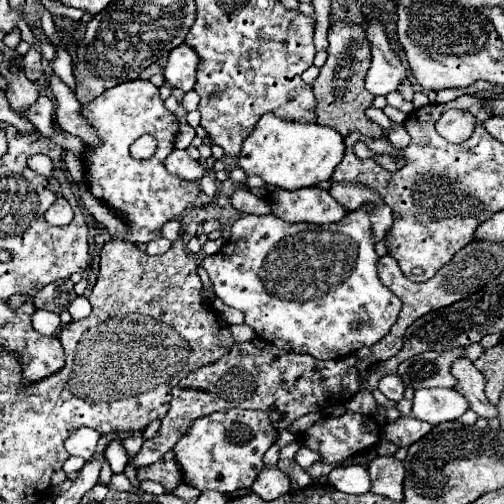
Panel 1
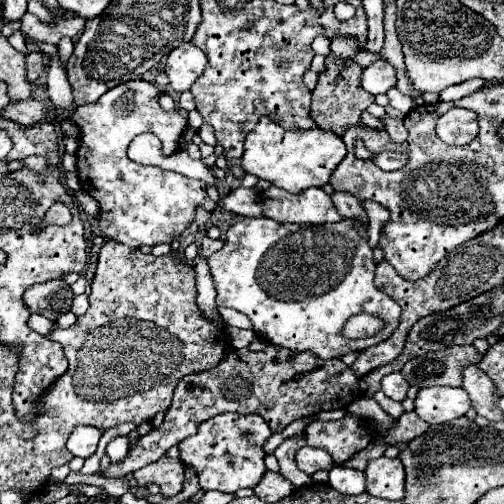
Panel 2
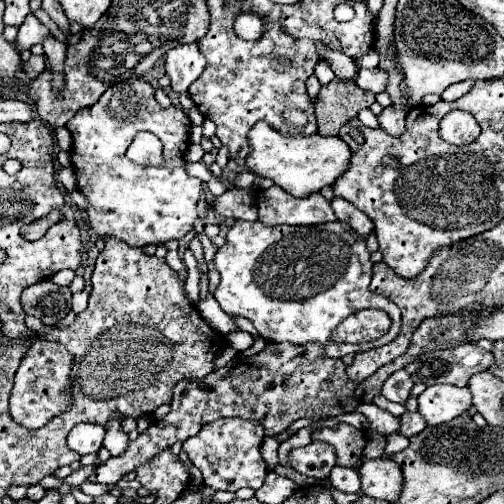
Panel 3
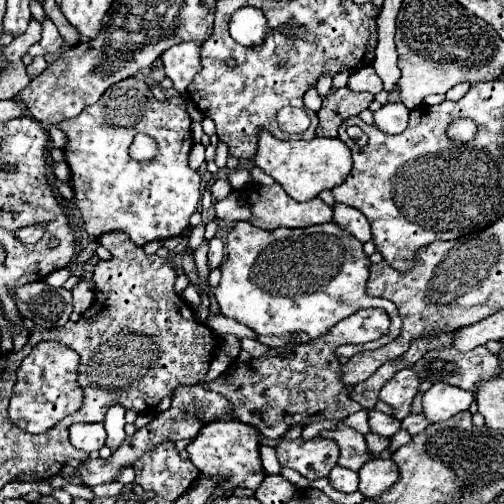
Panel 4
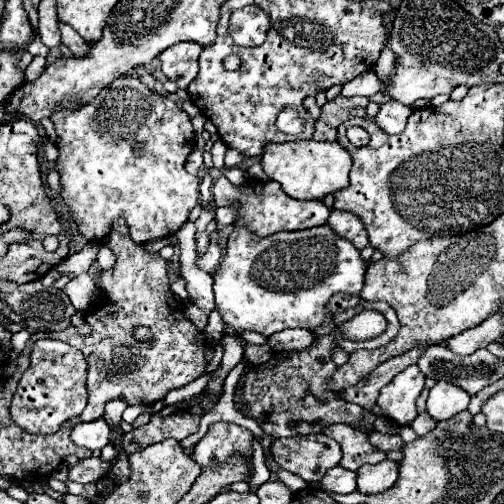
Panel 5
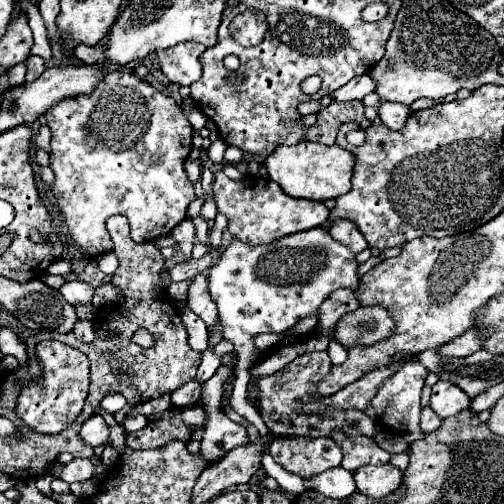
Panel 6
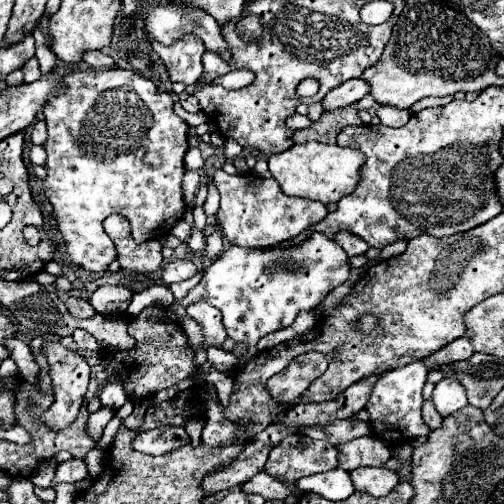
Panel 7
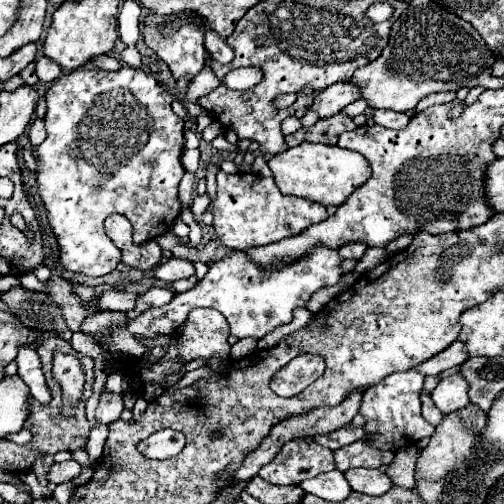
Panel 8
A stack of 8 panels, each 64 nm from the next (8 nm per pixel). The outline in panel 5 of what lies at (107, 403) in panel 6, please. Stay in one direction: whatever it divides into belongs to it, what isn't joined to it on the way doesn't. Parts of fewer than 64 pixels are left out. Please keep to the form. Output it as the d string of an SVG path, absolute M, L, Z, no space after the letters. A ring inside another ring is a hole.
M110 400L106 406L104 406L104 412L106 412L106 422L110 426L118 426L120 420L122 420L122 412L126 410L126 402L124 400Z

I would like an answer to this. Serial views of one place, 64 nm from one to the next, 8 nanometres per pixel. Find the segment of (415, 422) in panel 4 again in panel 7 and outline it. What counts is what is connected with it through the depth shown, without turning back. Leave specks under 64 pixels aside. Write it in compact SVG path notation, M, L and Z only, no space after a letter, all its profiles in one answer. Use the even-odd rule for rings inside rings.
M426 400L426 402L424 402L424 406L422 406L422 418L424 418L424 422L426 422L432 430L436 430L436 428L442 424L442 416L440 416L438 410L434 408L432 400Z

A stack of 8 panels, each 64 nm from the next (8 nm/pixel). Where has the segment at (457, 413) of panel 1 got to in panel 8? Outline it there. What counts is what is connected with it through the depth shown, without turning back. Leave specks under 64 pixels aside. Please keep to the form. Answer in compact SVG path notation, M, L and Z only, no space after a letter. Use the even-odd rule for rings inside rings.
M458 374L442 378L440 384L432 390L430 396L432 396L434 404L440 408L442 414L450 414L450 412L460 410L460 408L470 404L470 400L468 400L468 382Z

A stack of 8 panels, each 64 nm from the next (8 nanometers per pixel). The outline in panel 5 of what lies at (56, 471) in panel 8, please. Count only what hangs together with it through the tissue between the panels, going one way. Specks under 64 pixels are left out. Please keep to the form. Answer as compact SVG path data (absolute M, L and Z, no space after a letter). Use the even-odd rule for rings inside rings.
M86 458L86 460L80 460L76 466L72 466L68 470L68 478L72 482L98 482L106 472L110 470L110 464L104 462L102 458Z

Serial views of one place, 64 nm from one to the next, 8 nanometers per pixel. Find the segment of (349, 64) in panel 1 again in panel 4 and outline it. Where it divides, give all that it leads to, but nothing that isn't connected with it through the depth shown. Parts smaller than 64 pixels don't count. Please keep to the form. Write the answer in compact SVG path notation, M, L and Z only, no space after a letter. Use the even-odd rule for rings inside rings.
M348 88L330 90L318 112L320 124L316 128L316 136L336 138L338 126L344 120L348 120L350 116L358 116L364 108L368 108L368 104L372 100L374 100L374 96L366 94L366 92L356 94L356 92L348 92Z

